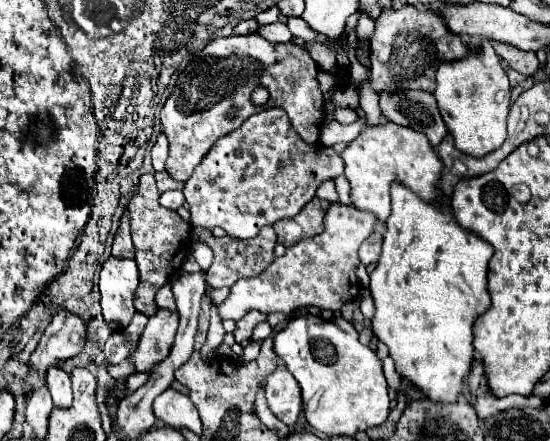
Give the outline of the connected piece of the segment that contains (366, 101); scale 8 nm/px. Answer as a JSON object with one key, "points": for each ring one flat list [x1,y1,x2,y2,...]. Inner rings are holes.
{"points":[[367,79,360,85,360,108,365,112,366,126,374,126,379,123,381,111,379,107,379,95,372,90,370,80]]}

